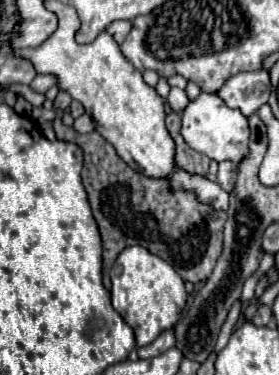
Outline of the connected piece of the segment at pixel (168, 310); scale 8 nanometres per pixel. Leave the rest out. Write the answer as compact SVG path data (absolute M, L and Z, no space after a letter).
M139 245L127 247L117 257L115 267L119 267L119 269L111 271L113 307L125 319L125 323L135 331L137 345L139 347L149 345L151 341L155 341L159 337L159 333L173 329L175 323L181 319L181 313L187 303L185 285L169 263L165 263L163 259L159 259L157 255L149 253L147 249L143 249Z

